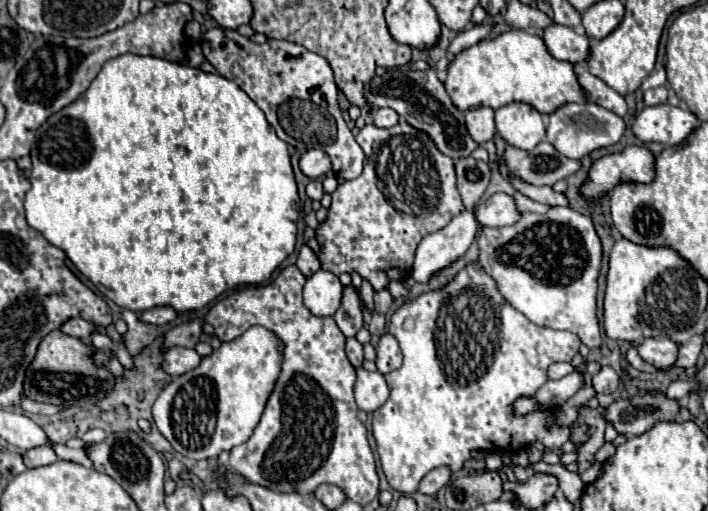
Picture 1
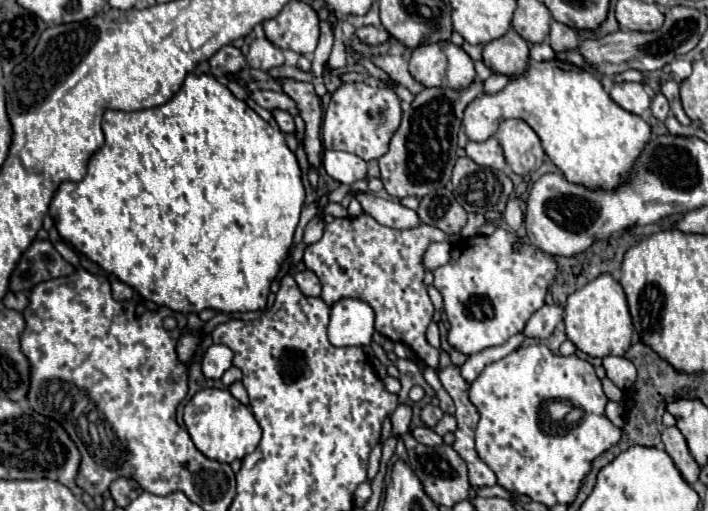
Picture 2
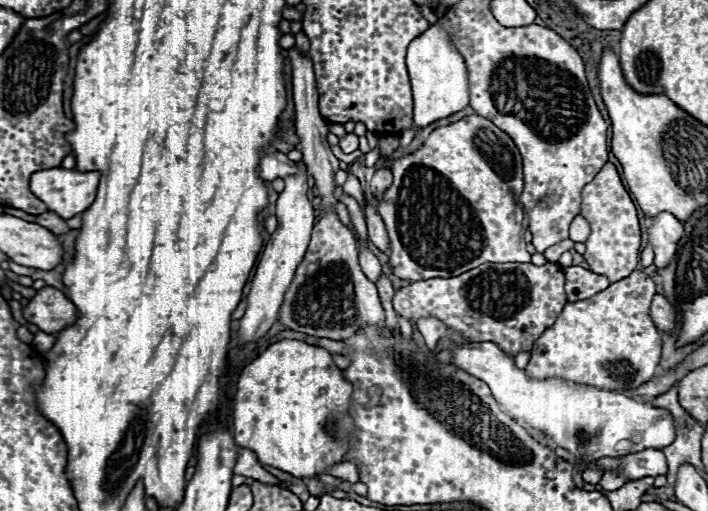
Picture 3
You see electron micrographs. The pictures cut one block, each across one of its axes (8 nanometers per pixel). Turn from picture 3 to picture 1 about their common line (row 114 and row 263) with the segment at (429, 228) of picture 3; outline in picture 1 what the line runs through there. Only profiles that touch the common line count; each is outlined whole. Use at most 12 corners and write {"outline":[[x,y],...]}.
{"outline":[[478,262],[400,306],[372,414],[412,494],[475,450],[558,450],[518,416],[580,338],[532,324]]}

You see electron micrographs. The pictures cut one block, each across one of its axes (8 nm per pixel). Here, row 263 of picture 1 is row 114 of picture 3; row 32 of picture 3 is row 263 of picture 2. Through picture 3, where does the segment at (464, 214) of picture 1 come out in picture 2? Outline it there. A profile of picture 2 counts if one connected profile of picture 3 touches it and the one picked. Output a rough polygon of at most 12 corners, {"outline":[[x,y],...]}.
{"outline":[[432,242],[424,268],[436,270],[450,260],[450,242]]}

